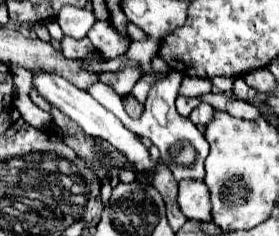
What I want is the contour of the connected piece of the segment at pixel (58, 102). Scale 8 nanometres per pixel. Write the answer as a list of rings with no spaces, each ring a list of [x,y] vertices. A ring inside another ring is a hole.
[[[35,70],[33,72],[33,88],[57,110],[61,110],[65,116],[69,116],[73,122],[77,122],[89,136],[95,136],[95,138],[103,138],[107,140],[109,144],[113,144],[121,154],[127,156],[127,160],[131,164],[135,164],[135,170],[137,172],[153,172],[155,164],[151,158],[149,158],[149,150],[139,142],[139,138],[135,134],[131,134],[123,122],[113,114],[109,112],[105,106],[101,106],[89,92],[73,86],[71,82],[67,82],[65,78],[59,78],[57,74],[51,74],[51,72],[45,72],[45,70]]]

